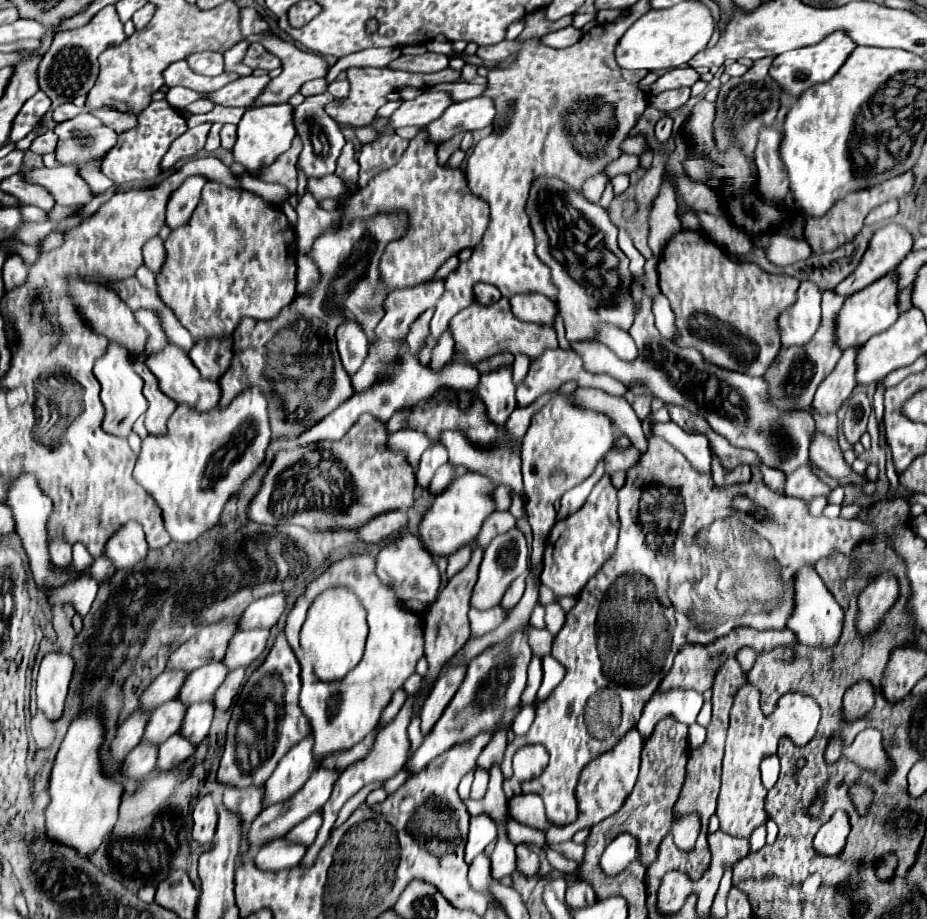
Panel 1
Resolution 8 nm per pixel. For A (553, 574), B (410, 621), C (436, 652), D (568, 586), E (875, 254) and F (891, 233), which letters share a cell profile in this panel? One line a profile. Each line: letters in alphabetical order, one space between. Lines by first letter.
A D
B
C
E F

